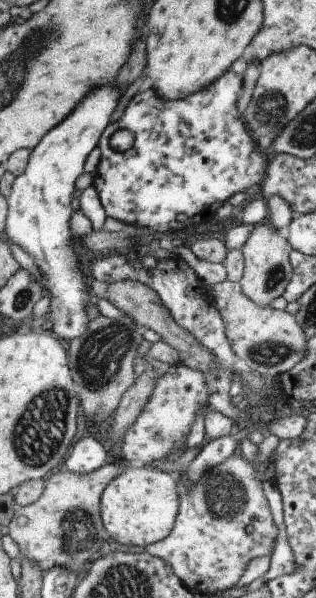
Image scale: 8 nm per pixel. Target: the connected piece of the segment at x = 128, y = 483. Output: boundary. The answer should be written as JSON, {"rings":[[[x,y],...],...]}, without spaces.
{"rings":[[[125,464],[123,473],[109,483],[101,500],[104,525],[109,537],[117,543],[133,547],[149,547],[167,539],[180,514],[180,484],[168,472],[155,467]]]}

